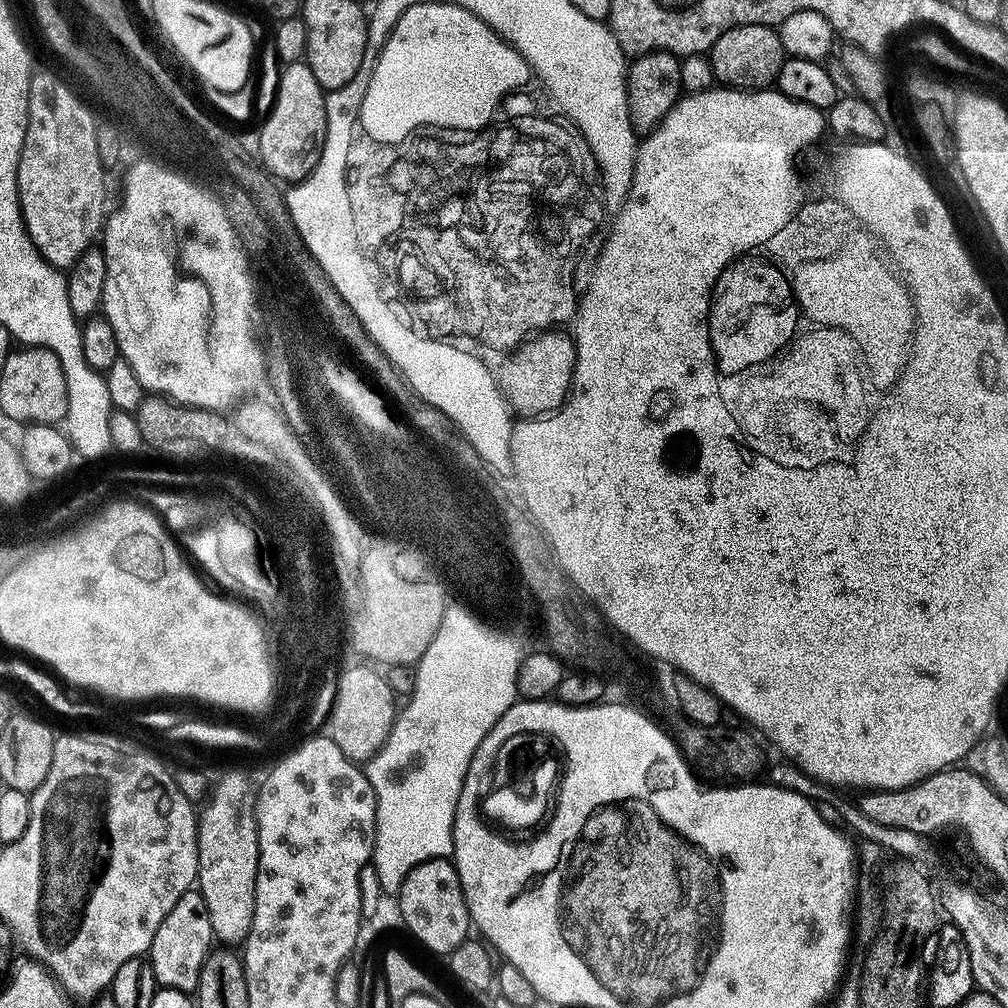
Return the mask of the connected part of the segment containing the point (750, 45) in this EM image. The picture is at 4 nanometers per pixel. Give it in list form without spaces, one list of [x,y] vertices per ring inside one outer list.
[[[746,26],[727,31],[715,43],[710,59],[714,74],[721,85],[737,91],[765,91],[775,85],[788,55],[776,28]]]

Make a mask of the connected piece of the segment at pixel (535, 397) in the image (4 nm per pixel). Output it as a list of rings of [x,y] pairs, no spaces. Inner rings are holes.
[[[562,330],[541,333],[520,346],[501,378],[501,390],[511,407],[523,417],[542,418],[562,409],[575,384],[577,350],[575,339]]]

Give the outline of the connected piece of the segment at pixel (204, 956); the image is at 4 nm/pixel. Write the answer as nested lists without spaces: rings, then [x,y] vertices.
[[[199,890],[184,895],[182,902],[174,906],[170,918],[158,926],[158,934],[154,934],[154,946],[150,959],[154,966],[156,982],[160,988],[173,988],[179,992],[196,994],[199,990],[199,979],[202,978],[203,967],[214,949],[216,935],[211,926],[210,911],[206,898]]]

